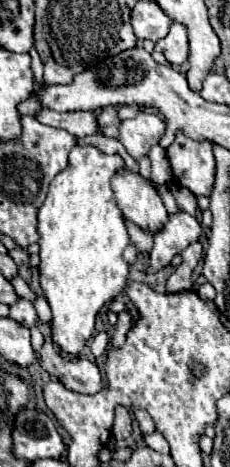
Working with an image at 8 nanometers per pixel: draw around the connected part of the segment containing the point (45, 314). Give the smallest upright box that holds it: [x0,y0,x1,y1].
[33,295,51,325]

